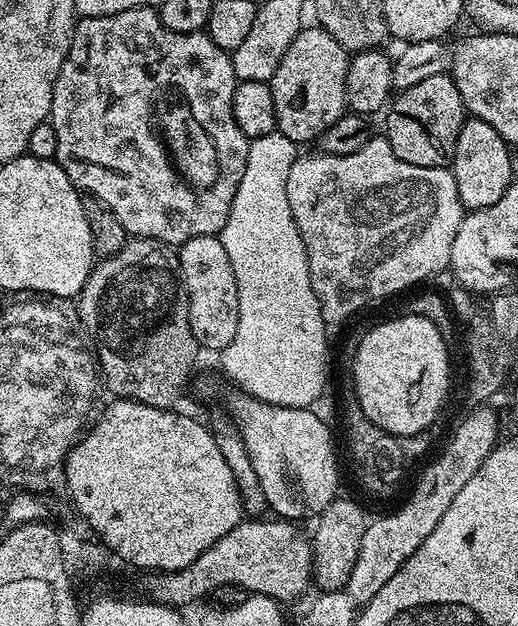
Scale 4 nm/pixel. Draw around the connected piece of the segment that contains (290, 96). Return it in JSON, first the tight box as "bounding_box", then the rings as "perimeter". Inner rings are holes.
{"bounding_box":[269,26,349,146],"perimeter":[[[305,26],[289,44],[277,74],[269,81],[273,94],[275,126],[296,146],[318,141],[319,135],[348,111],[345,98],[345,80],[349,53],[329,34],[318,26]]]}

